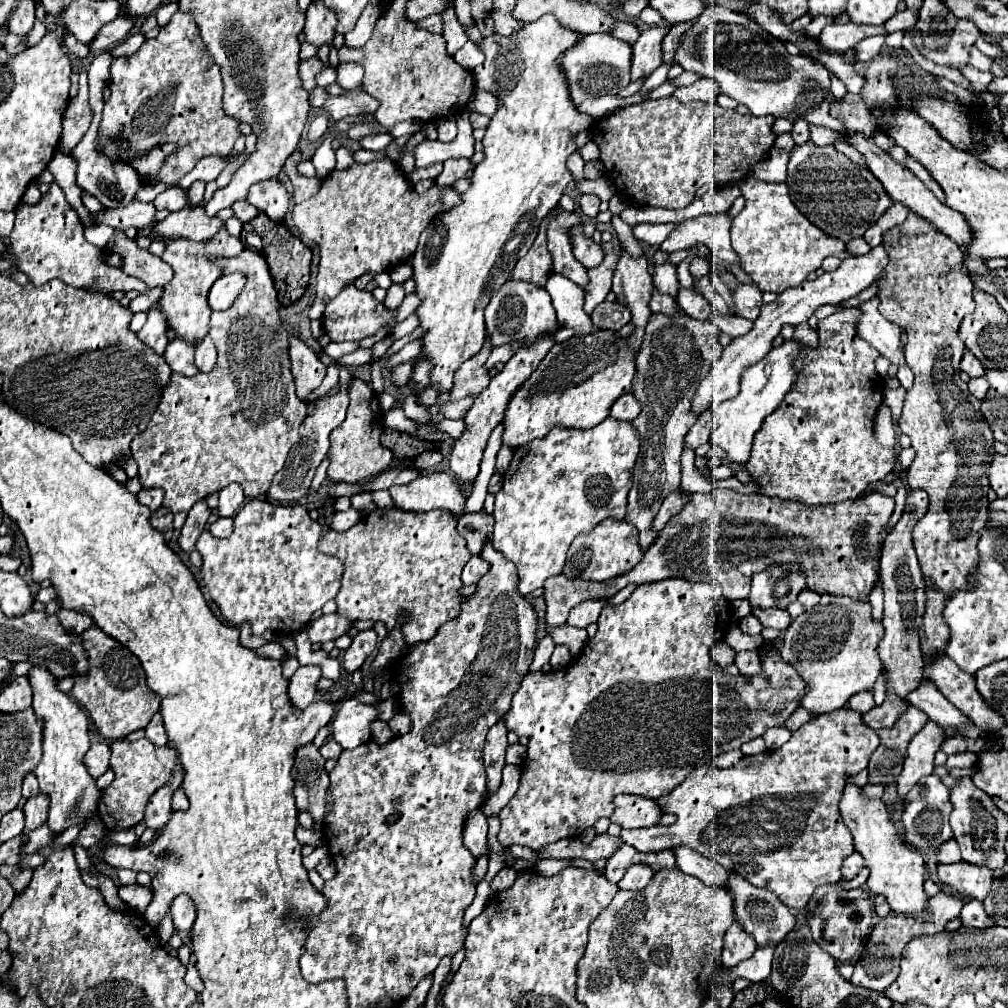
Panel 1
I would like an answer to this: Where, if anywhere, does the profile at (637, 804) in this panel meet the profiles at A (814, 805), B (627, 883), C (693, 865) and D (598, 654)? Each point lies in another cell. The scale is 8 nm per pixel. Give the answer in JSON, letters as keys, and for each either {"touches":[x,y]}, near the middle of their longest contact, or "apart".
{"A":{"touches":[640,827]},"B":"apart","C":"apart","D":{"touches":[630,793]}}

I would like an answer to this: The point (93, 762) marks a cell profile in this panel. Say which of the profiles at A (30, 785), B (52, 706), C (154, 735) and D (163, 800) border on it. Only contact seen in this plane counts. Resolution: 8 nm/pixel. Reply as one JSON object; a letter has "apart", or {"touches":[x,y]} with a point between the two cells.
{"A":"apart","B":{"touches":[85,764]},"C":"apart","D":"apart"}

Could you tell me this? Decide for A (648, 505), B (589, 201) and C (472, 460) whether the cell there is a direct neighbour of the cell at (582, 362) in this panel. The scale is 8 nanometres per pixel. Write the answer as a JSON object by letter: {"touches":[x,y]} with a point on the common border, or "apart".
{"A":{"touches":[635,371]},"B":"apart","C":{"touches":[524,381]}}

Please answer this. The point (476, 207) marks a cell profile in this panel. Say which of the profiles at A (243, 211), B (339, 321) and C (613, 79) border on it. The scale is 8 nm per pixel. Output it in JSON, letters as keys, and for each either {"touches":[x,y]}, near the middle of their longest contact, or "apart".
{"A":"apart","B":{"touches":[418,301]},"C":{"touches":[564,73]}}

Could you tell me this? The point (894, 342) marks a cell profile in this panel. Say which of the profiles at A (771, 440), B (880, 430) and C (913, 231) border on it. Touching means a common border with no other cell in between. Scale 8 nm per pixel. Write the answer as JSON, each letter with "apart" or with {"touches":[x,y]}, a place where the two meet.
{"A":{"touches":[861,337]},"B":"apart","C":{"touches":[885,317]}}

